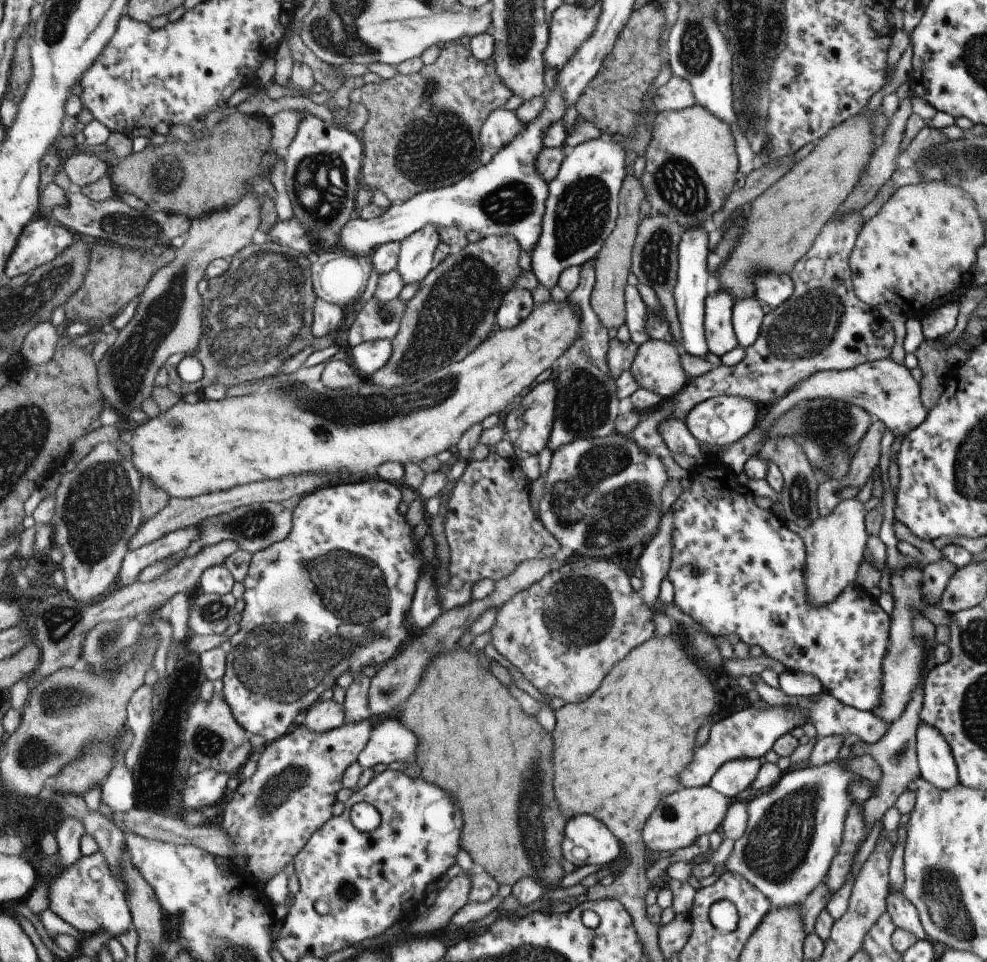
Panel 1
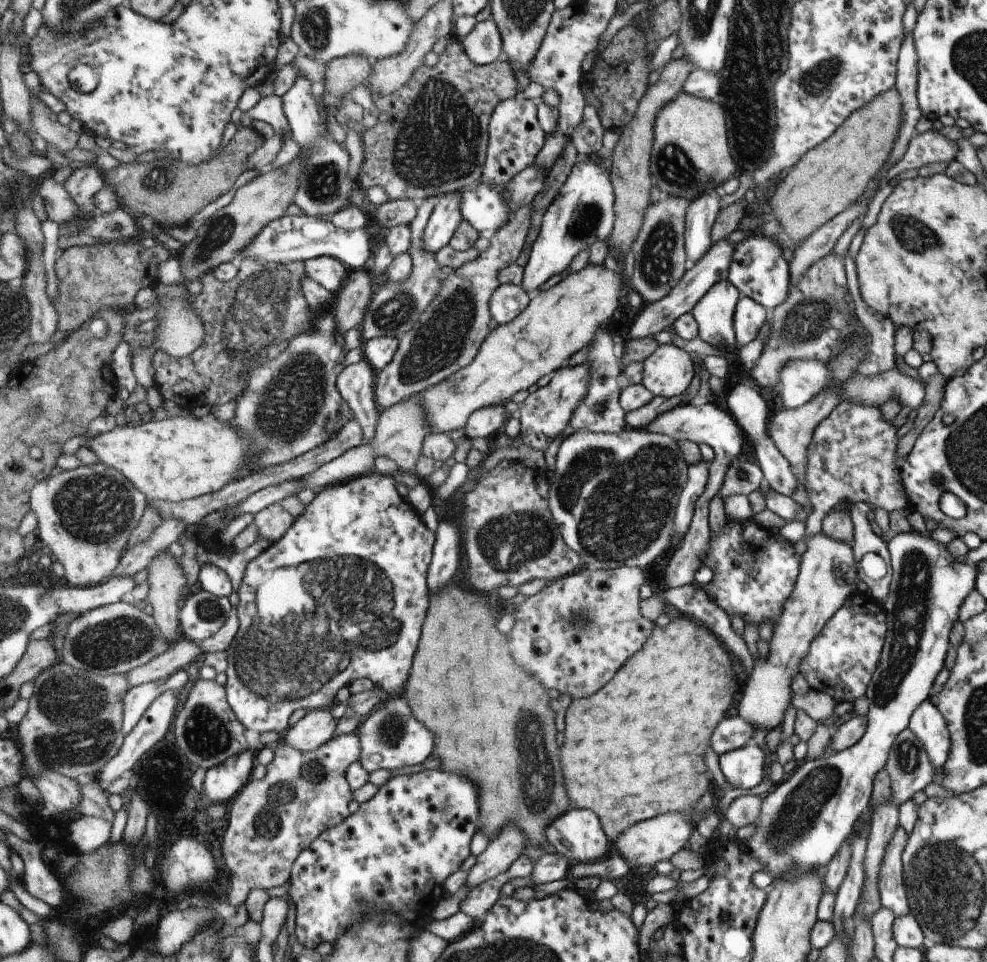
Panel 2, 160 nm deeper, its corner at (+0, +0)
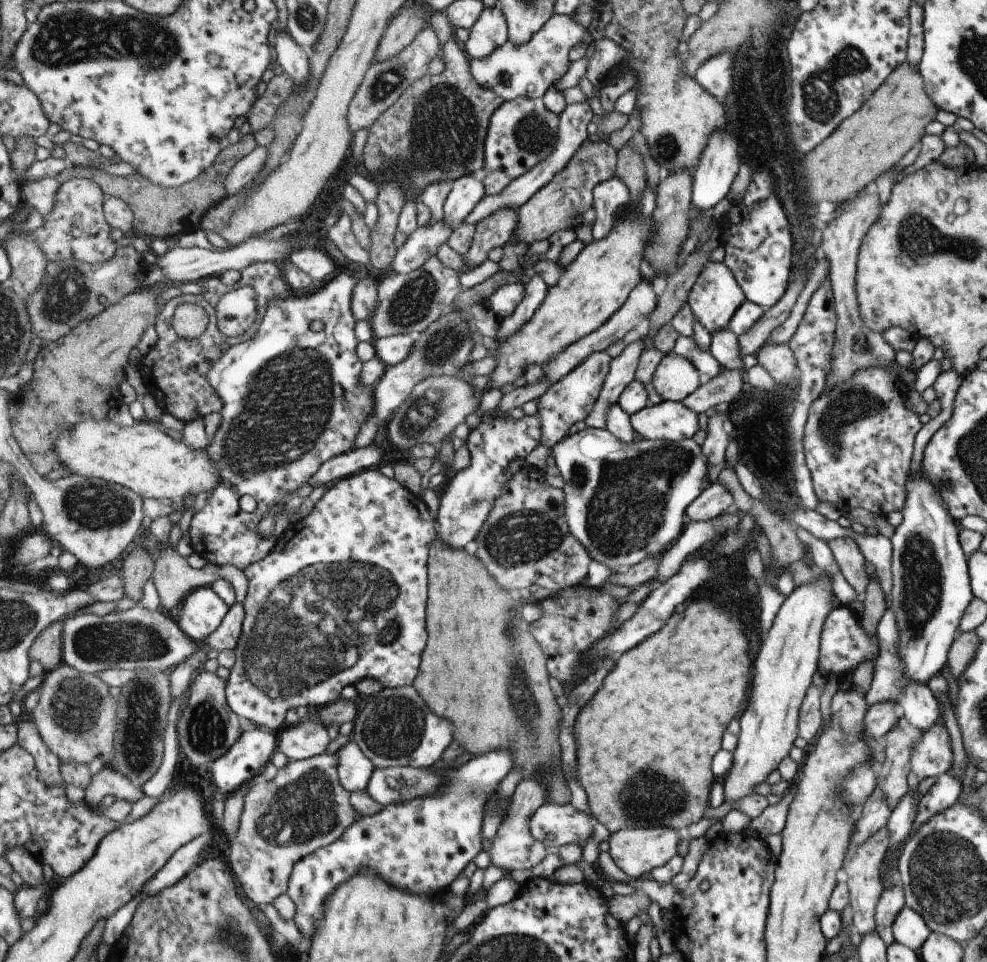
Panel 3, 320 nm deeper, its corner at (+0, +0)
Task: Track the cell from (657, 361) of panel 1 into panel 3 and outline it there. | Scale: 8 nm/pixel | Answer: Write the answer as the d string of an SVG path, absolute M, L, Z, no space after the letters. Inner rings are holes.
M666 353L651 377L655 392L663 401L682 401L698 386L696 368L684 358Z

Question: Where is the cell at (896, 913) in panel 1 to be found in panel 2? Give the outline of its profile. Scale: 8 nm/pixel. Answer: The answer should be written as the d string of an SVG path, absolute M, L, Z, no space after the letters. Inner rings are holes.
M901 827L893 831L888 845L885 845L876 880L880 904L887 907L895 917L909 913L900 861L907 839L908 834Z

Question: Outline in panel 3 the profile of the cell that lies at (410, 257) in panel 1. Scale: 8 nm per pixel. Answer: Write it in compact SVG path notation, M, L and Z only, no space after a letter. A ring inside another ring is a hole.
M465 175L453 182L445 203L445 220L453 228L461 225L471 211L485 198L486 186L482 175Z

